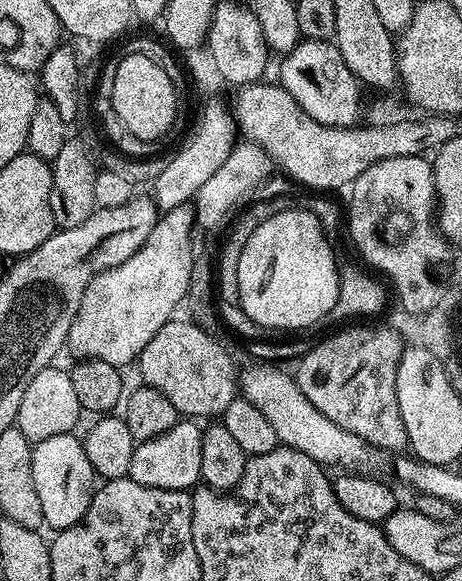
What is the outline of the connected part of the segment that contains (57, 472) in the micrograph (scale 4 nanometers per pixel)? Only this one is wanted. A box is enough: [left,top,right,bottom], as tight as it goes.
[31,433,97,532]

